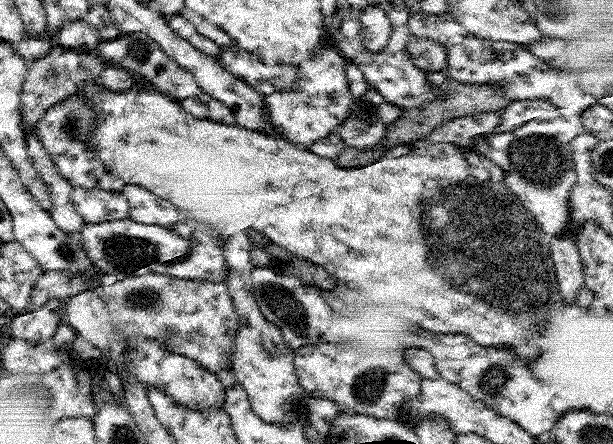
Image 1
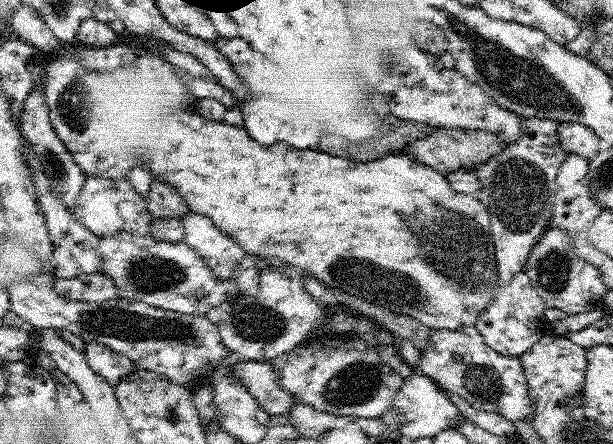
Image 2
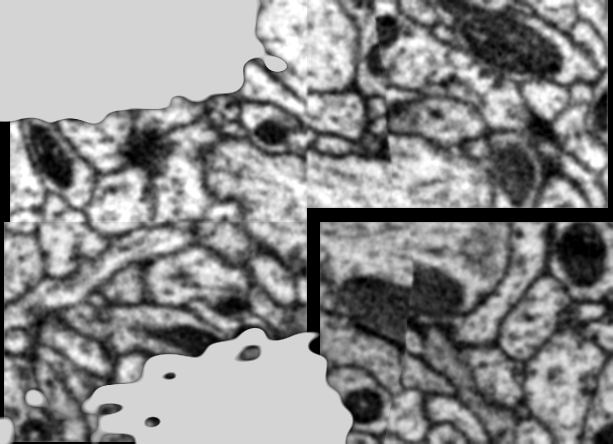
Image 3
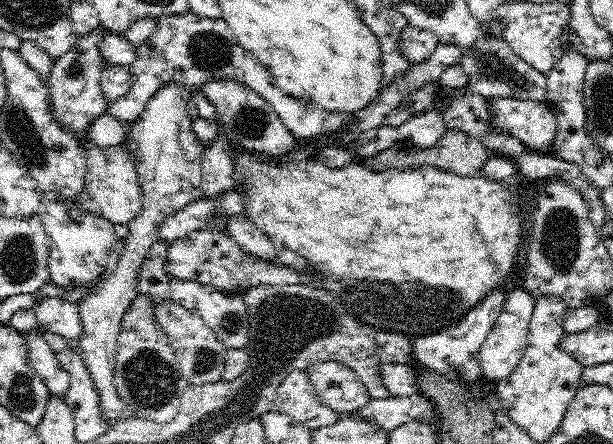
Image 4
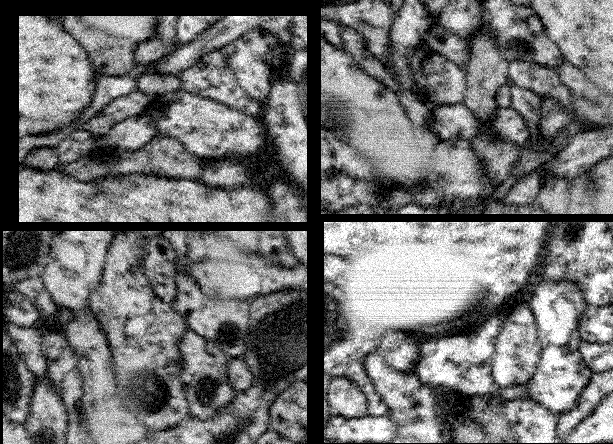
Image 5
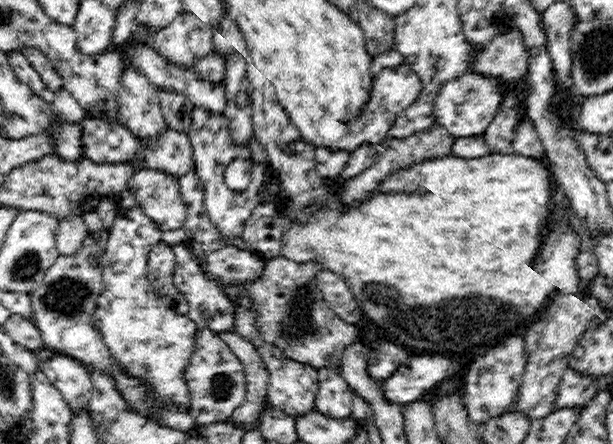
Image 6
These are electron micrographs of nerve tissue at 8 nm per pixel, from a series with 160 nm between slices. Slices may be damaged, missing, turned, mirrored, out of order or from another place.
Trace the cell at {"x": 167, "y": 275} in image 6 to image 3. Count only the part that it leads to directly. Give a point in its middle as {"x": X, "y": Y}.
{"x": 128, "y": 288}

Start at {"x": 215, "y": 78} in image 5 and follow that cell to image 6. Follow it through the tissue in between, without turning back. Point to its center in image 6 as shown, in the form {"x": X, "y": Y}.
{"x": 503, "y": 56}

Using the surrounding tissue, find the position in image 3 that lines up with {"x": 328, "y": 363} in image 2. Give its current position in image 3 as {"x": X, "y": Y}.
{"x": 346, "y": 379}

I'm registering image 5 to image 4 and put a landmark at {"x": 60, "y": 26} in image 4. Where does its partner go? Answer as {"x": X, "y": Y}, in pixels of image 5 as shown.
{"x": 380, "y": 8}

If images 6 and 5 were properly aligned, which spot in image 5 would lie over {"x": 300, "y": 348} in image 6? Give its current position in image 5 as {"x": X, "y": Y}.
{"x": 291, "y": 358}

